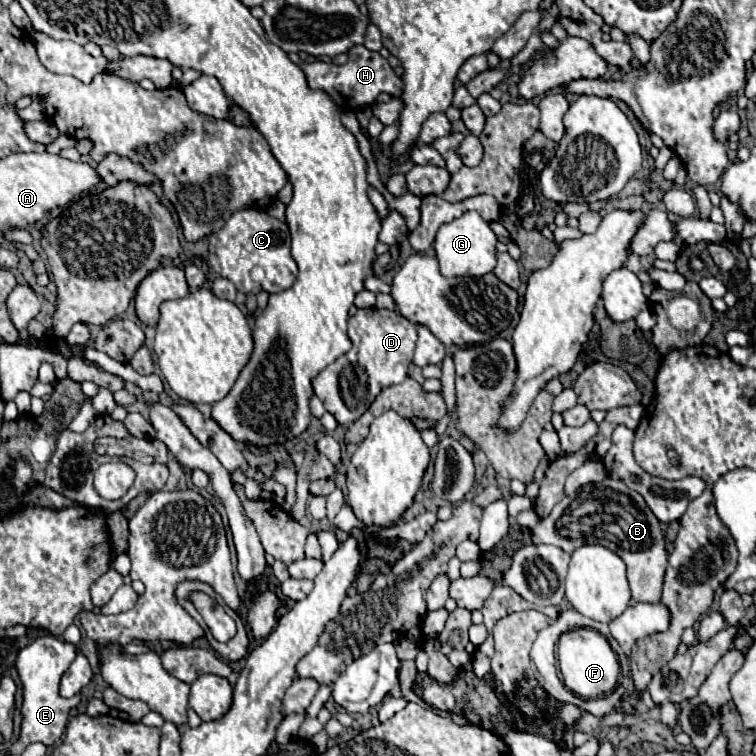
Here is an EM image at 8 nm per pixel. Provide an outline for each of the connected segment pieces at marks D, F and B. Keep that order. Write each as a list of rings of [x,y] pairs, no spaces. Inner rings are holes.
[[[370,307],[358,309],[358,313],[348,319],[348,337],[352,349],[312,379],[314,395],[324,403],[326,411],[336,417],[338,425],[354,423],[384,387],[402,383],[408,377],[418,331],[416,325],[402,319],[396,311]]]
[[[576,629],[576,631],[564,633],[558,641],[556,655],[558,655],[564,685],[572,693],[580,695],[582,699],[598,699],[598,697],[604,697],[614,691],[618,675],[620,675],[620,663],[618,663],[616,653],[612,651],[610,643],[606,641],[606,637],[600,635],[598,631]]]
[[[604,479],[602,483],[590,483],[576,491],[570,499],[564,499],[564,509],[560,513],[550,513],[532,529],[532,541],[536,545],[546,543],[560,547],[566,553],[572,553],[582,543],[600,543],[620,555],[626,561],[626,575],[632,589],[632,599],[656,603],[662,595],[662,581],[666,571],[666,549],[664,549],[664,535],[660,529],[660,521],[648,511],[644,499],[622,485],[620,481]],[[588,501],[588,505],[584,503]],[[614,501],[614,507],[612,507]]]

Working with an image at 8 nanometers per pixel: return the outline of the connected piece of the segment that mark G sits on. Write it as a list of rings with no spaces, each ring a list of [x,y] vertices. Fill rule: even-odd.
[[[466,211],[462,217],[444,223],[438,229],[434,249],[436,249],[436,259],[440,263],[440,273],[444,277],[480,277],[490,273],[496,267],[496,235],[490,229],[490,225],[476,213],[476,211]]]

